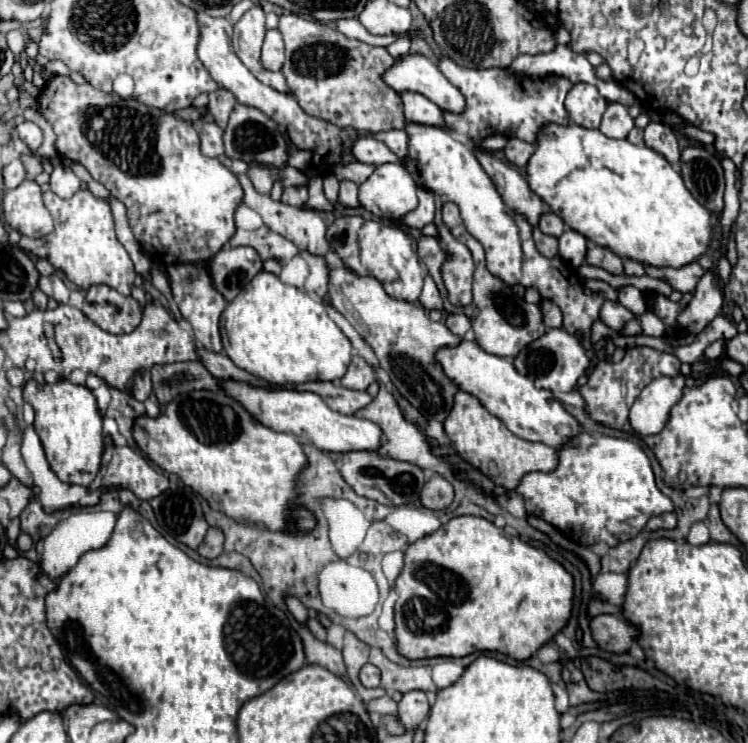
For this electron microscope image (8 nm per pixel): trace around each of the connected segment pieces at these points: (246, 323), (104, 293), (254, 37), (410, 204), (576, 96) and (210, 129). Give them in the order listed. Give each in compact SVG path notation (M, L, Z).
M261 270L237 296L227 304L220 318L220 333L225 354L243 370L267 380L269 384L301 384L313 380L339 380L351 360L351 342L341 328L327 316L325 304L311 298L299 288L283 284L275 274Z
M93 284L87 290L83 312L99 328L113 334L133 332L143 316L143 310L133 296L123 296L107 284Z
M257 4L251 10L247 10L241 16L241 20L235 24L235 30L233 30L235 54L241 58L241 62L251 70L251 74L257 80L261 80L263 84L275 88L277 92L293 94L291 88L285 82L285 76L281 72L269 72L259 62L265 32L267 32L267 28L265 28L265 12Z
M381 164L359 186L361 206L381 220L397 220L417 208L417 184L401 164Z
M579 82L569 90L565 108L571 120L583 128L599 128L601 116L607 108L607 100L591 84Z
M203 122L199 128L201 152L209 158L217 158L223 154L223 130L217 128L215 122Z

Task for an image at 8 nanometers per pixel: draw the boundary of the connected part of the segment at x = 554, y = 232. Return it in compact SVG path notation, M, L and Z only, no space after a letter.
M547 212L547 214L541 218L539 228L541 228L543 234L549 234L549 236L561 236L561 232L565 230L565 224L563 224L563 220L561 220L557 214Z

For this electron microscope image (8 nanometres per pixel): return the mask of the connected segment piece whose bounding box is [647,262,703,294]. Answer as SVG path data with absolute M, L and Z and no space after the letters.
M689 262L681 268L655 268L647 266L647 276L651 278L663 278L671 284L673 290L679 292L693 292L697 286L697 280L703 276L703 268L697 262Z

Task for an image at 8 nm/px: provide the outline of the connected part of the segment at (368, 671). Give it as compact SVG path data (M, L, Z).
M365 664L365 666L361 668L359 678L361 678L361 684L363 684L365 688L377 688L379 682L381 682L381 672L379 672L379 668L373 666L373 664Z

